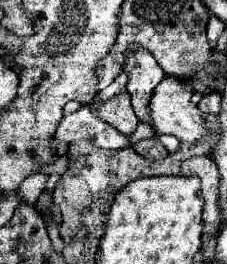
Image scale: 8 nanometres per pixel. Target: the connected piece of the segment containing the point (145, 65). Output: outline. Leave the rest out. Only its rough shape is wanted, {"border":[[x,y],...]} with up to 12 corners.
{"border":[[142,48],[126,56],[126,90],[140,122],[150,126],[150,92],[166,74]]}

